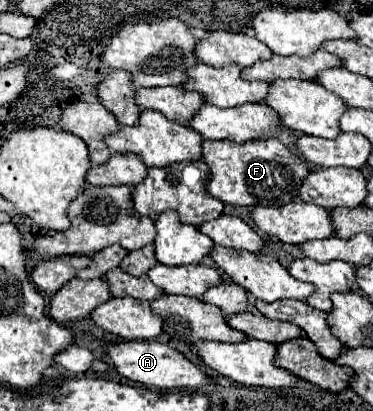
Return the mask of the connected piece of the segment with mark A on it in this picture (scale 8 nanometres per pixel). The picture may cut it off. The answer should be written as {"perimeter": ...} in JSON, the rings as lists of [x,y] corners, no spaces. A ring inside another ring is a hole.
{"perimeter":[[[121,341],[121,343],[107,343],[103,347],[111,367],[127,377],[129,381],[141,383],[145,387],[159,387],[159,389],[199,389],[205,385],[209,377],[201,373],[193,363],[189,363],[179,351],[159,343],[159,341]]]}

